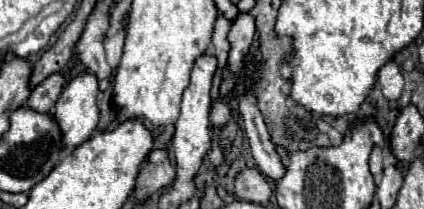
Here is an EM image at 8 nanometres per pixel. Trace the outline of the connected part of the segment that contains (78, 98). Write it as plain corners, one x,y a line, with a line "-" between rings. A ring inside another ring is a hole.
92,73
74,77
54,105
54,117
62,129
62,143
68,149
86,141
98,125
98,79

